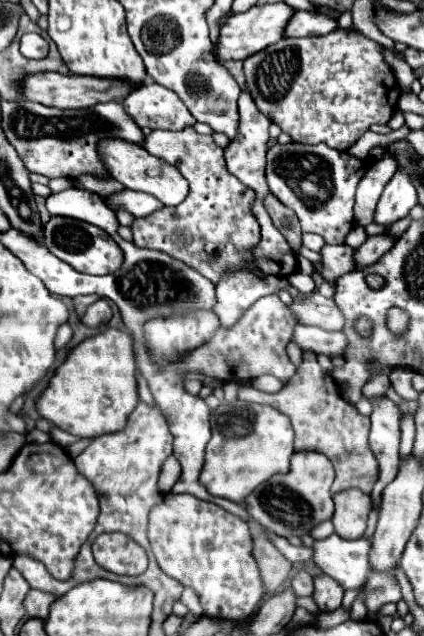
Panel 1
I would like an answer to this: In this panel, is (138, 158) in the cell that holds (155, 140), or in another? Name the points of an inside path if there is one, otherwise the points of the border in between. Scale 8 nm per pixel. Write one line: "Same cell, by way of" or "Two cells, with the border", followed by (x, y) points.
Two cells, with the border (142, 146), (150, 155), (159, 157), (162, 161), (167, 161), (170, 165), (177, 167), (189, 185)

